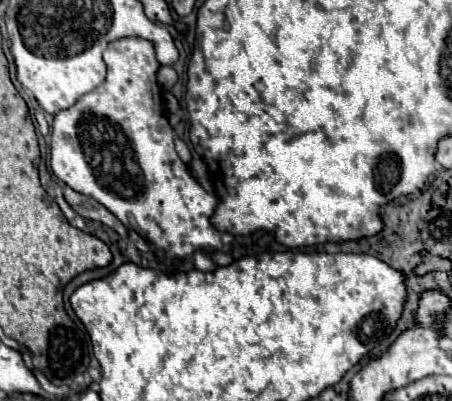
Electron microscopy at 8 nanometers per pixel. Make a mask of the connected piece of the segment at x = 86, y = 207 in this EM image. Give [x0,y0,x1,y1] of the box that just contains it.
[64,188,126,238]

